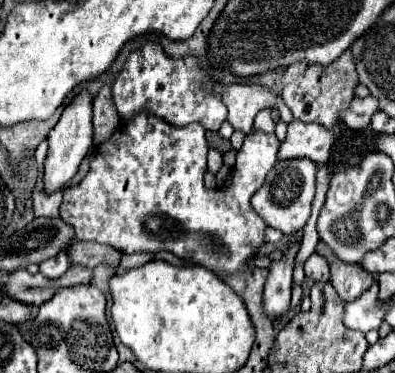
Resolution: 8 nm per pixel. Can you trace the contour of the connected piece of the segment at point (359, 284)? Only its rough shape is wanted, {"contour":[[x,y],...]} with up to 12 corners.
{"contour":[[327,243],[315,251],[331,265],[341,299],[357,299],[375,281],[359,263],[341,261]]}

